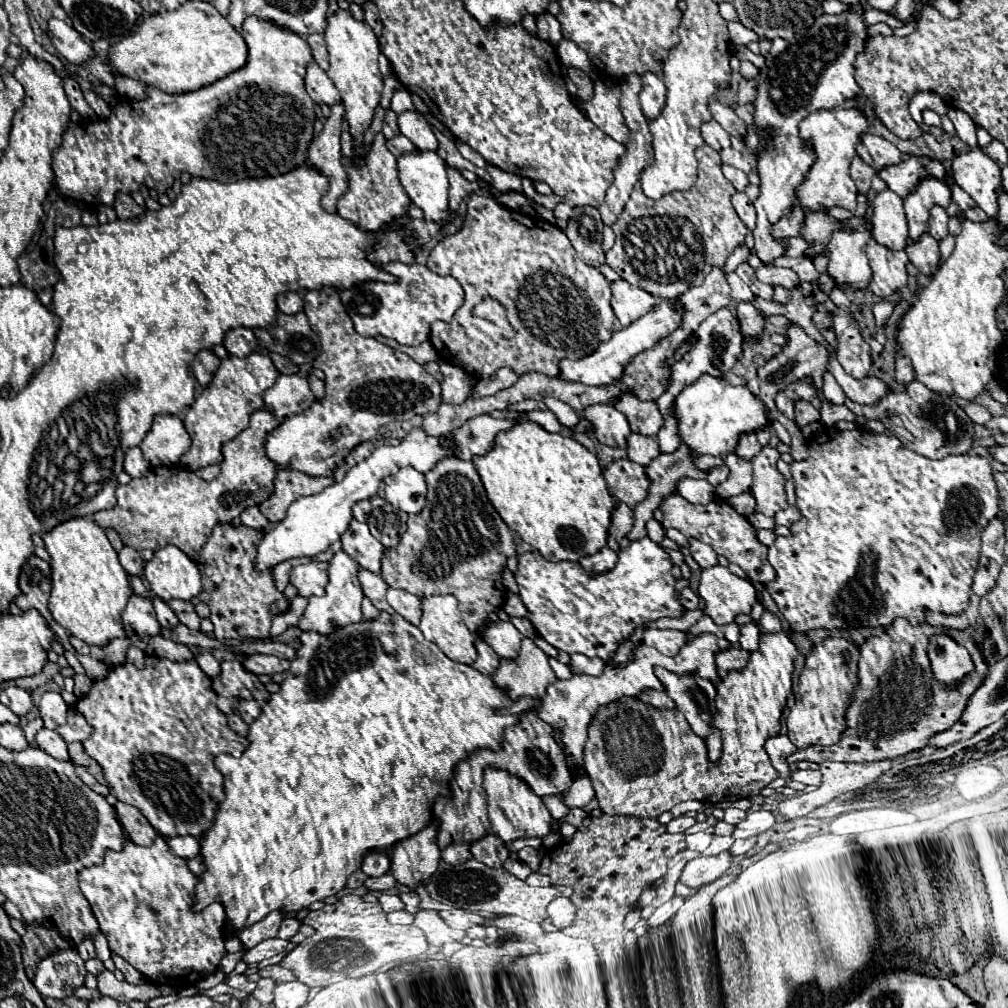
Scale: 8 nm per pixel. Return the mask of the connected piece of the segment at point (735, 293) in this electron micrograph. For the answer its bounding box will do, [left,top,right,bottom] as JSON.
[728,273,754,301]

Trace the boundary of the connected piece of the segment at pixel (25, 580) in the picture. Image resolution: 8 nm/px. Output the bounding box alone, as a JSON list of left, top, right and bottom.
[14,555,58,629]

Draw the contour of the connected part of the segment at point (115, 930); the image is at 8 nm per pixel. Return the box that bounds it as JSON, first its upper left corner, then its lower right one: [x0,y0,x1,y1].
[78,837,226,985]

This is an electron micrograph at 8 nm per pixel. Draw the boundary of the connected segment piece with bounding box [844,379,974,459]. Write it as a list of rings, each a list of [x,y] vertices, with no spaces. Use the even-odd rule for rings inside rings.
[[[910,381],[902,391],[888,391],[878,403],[874,405],[858,405],[850,399],[844,401],[844,405],[858,417],[864,419],[876,419],[884,423],[906,447],[912,451],[928,457],[928,459],[942,459],[946,455],[964,455],[970,451],[974,441],[974,423],[968,419],[968,415],[962,411],[962,407],[956,403],[954,397],[936,393],[928,387],[924,387],[920,381]],[[910,425],[916,425],[916,437],[910,431]]]

